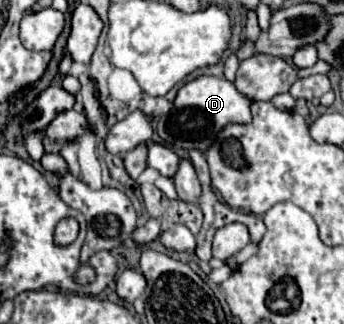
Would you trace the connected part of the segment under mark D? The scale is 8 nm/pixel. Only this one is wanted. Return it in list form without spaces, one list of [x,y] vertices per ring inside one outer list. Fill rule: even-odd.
[[[199,76],[191,82],[187,82],[185,86],[179,88],[175,102],[173,102],[173,110],[169,112],[167,120],[165,120],[165,128],[163,124],[157,126],[157,134],[161,138],[161,142],[169,148],[183,148],[183,150],[199,150],[199,152],[207,152],[209,146],[215,142],[215,136],[229,124],[249,124],[251,120],[251,110],[249,110],[249,100],[245,100],[245,96],[241,96],[241,92],[237,92],[235,84],[227,82],[225,78],[215,78],[215,76]]]

